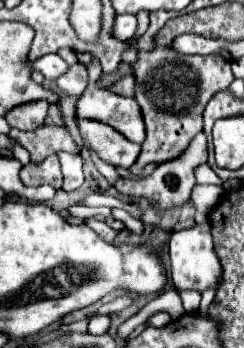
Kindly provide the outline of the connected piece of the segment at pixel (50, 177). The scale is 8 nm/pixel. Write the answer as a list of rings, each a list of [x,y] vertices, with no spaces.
[[[49,155],[45,161],[41,163],[29,163],[21,169],[21,181],[25,185],[53,185],[55,189],[61,189],[63,185],[63,175],[61,175],[61,167],[59,167],[59,159],[55,155]]]

